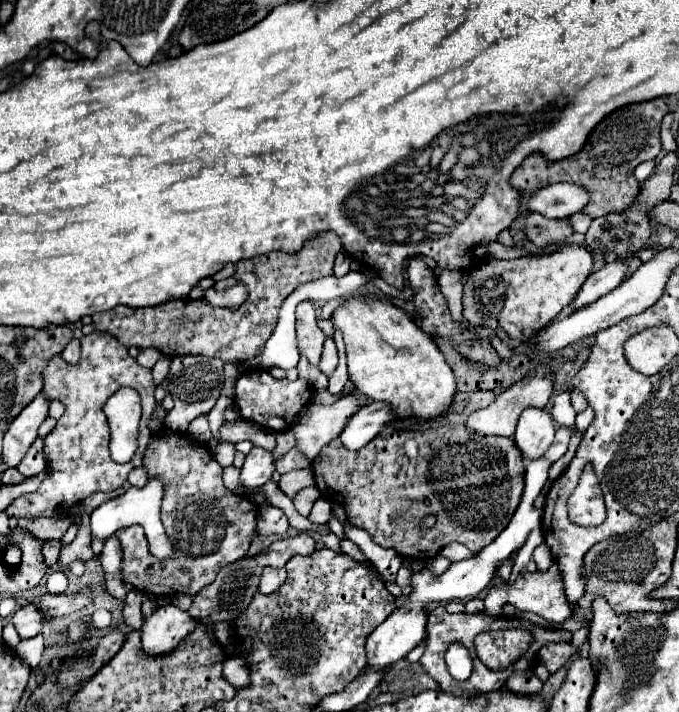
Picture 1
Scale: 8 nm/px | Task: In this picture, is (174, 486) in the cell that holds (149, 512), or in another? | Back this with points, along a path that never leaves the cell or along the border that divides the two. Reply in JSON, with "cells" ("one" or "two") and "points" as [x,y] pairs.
{"cells":"two","points":[[172,545],[172,542],[167,538],[165,527],[163,526],[160,517],[160,507],[164,496],[164,484],[162,483],[161,477],[148,477]]}

